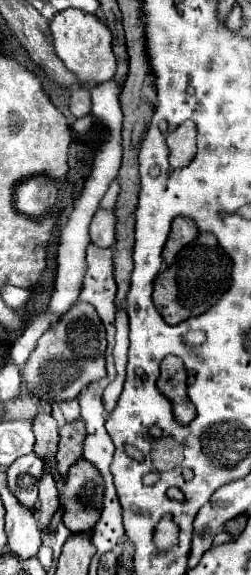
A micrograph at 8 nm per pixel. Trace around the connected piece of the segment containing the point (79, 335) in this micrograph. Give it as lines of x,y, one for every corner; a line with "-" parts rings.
75,303
57,323
53,323
37,341
33,353
21,367
27,391
39,401
51,405
75,399
89,383
103,379
105,373
105,327
89,303

